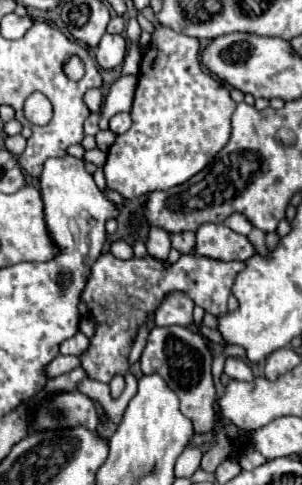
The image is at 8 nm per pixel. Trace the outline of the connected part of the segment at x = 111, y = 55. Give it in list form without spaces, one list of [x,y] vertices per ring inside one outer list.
[[[105,34],[97,46],[95,58],[103,70],[113,70],[119,64],[123,64],[125,52],[127,52],[127,42],[123,36]]]

